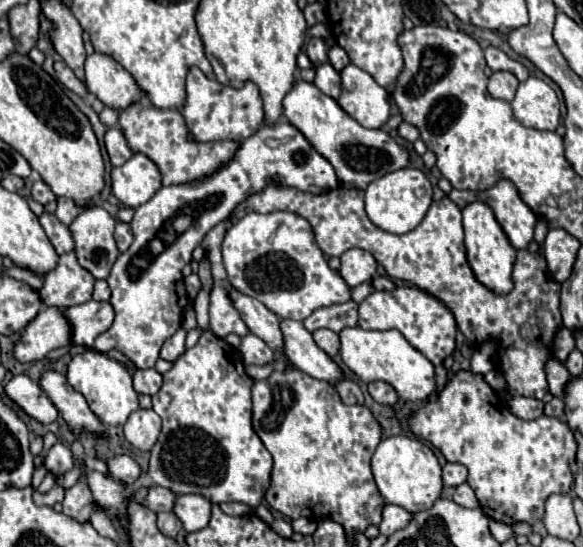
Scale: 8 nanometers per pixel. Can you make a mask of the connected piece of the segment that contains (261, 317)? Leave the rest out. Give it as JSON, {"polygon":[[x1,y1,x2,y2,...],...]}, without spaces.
{"polygon":[[231,289,229,297,251,333,261,337,271,349,283,347,283,337,279,331,279,317,275,313,271,313,261,301,247,297,245,293,239,293,237,289]]}

